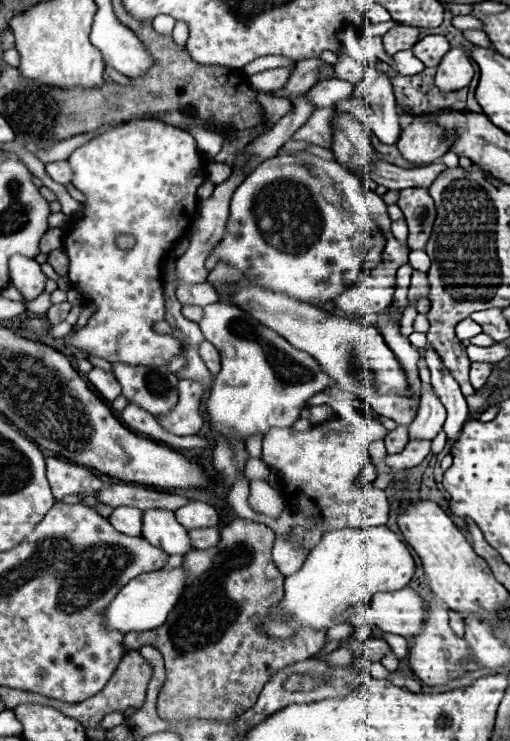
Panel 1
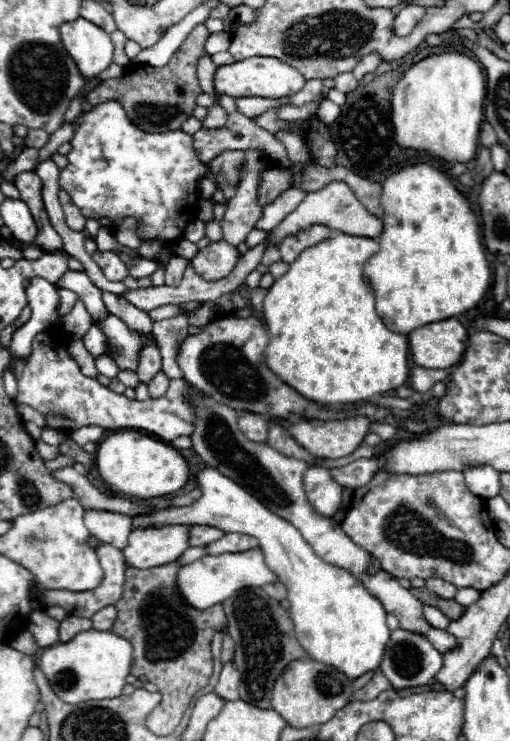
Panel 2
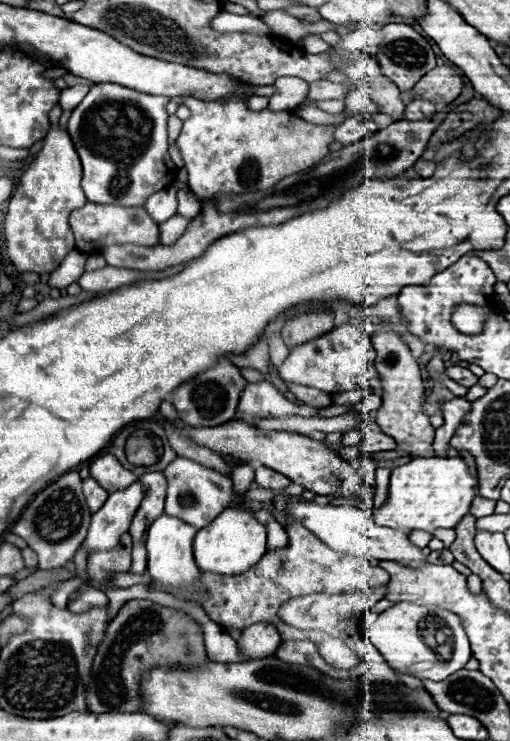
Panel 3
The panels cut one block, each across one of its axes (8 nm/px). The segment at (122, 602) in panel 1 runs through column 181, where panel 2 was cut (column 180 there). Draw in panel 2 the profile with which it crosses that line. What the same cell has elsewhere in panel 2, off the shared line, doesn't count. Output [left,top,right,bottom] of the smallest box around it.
[178,548,276,610]

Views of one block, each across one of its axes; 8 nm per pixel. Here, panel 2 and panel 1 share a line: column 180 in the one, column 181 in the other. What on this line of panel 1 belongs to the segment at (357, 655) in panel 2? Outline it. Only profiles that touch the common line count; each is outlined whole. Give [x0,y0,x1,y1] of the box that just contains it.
[175,503,220,530]

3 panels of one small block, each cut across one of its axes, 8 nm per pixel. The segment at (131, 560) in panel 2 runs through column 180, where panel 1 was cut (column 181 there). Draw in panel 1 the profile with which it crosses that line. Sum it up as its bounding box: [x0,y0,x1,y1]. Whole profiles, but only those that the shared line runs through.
[142,508,192,556]

